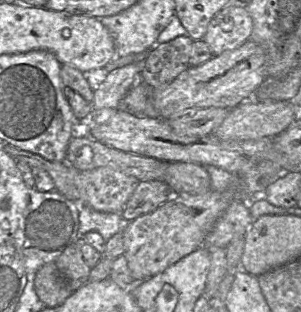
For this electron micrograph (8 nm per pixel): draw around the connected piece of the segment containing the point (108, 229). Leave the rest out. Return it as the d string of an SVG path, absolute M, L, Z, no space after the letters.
M80 205L79 238L88 232L98 232L107 242L113 235L121 231L124 223L121 213L100 212L87 205Z

